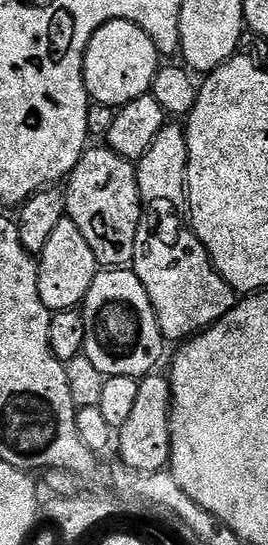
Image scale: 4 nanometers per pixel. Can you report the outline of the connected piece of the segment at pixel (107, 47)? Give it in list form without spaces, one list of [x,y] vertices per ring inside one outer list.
[[[122,19],[105,23],[86,47],[85,63],[82,65],[86,93],[93,103],[102,103],[114,109],[123,108],[152,92],[158,66],[159,52],[155,41],[143,33],[139,25]]]

